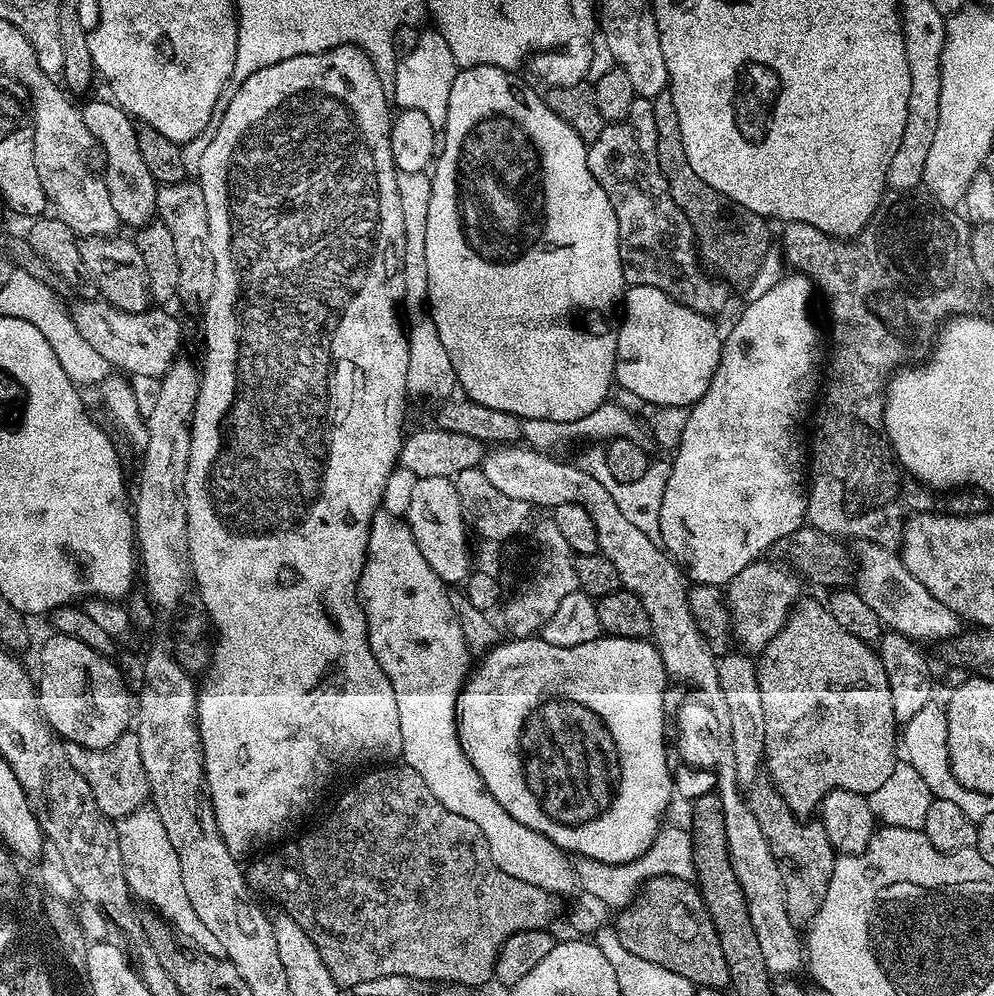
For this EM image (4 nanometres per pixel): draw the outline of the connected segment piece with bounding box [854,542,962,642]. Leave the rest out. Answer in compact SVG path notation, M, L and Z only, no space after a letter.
M860 542L855 545L856 574L854 577L854 590L878 614L885 629L907 636L913 642L920 640L944 640L948 642L961 631L961 617L944 606L906 570L904 561L893 549L883 548L877 544Z

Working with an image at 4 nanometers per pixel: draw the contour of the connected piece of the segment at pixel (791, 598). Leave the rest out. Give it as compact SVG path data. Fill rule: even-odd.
M761 558L755 560L742 574L726 585L728 613L732 615L732 639L735 647L744 654L759 654L782 630L792 614L794 605L801 599L801 577L790 568Z

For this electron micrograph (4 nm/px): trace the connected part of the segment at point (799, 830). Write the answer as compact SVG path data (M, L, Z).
M757 778L747 785L746 803L749 812L758 818L758 826L762 826L762 834L766 834L766 842L780 869L786 910L793 924L807 925L818 914L822 898L826 898L826 886L830 886L830 874L837 857L830 838L826 838L826 830L820 825L819 819L812 818L805 822L794 815L767 778Z

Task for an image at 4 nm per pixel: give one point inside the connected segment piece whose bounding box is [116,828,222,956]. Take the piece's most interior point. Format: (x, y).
(151, 867)

